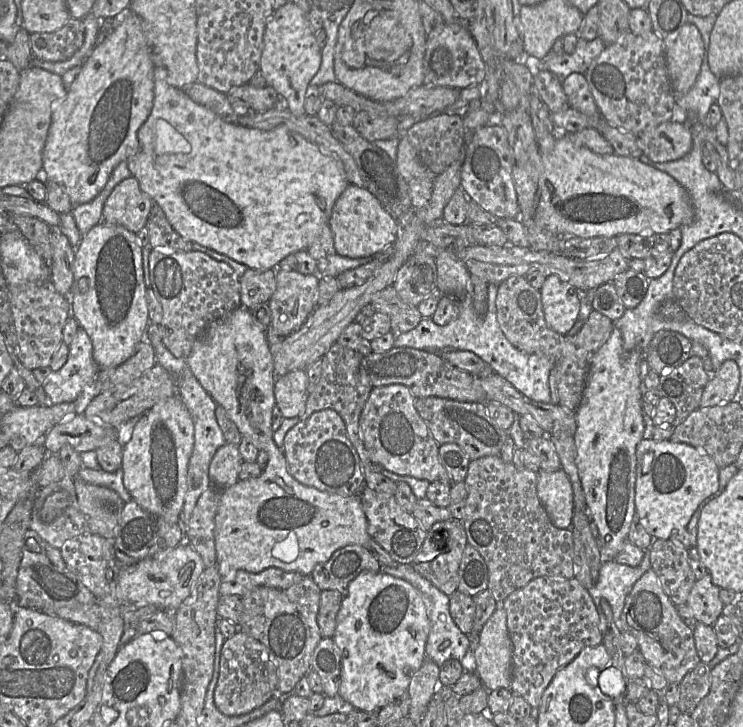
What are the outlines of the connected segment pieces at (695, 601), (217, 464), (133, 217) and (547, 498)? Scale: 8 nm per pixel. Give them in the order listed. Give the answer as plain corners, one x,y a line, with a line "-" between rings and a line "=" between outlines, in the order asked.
706,574
696,580
687,599
695,619
708,626
713,626
720,615
724,604
719,597
720,588
712,583
711,575
=
226,443
218,448
209,467
211,485
226,489
237,483
243,461
238,445
=
131,176
117,184
105,201
102,222
120,225
133,233
137,233
146,226
152,205
153,200
140,189
137,179
=
560,468
557,471
537,472
537,495
552,524
557,528
572,527
574,498
571,482

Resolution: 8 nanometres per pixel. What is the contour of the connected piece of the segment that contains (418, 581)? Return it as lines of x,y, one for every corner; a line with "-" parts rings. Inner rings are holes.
398,564
395,567
382,567
382,571
408,581
423,596
427,615
430,620
430,631
425,646
426,658
435,662
439,667
449,659
456,659
459,661
465,659
470,651
471,640
468,635
464,634
459,629
450,615
450,597
418,574
411,564

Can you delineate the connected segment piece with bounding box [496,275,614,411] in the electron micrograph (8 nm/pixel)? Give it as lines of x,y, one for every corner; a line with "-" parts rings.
513,275
498,286
496,314
500,329
508,341
518,350
537,356
554,358
554,366
559,370
559,405
575,411
582,399
586,377
592,359
599,348
608,340
613,321
596,310
575,335
562,335
552,330
546,323
540,290
532,287
524,276

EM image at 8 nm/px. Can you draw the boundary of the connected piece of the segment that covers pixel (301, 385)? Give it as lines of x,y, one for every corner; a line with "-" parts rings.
294,370
276,378
275,404
284,418
298,417
303,412
309,389
305,370

